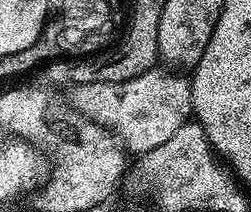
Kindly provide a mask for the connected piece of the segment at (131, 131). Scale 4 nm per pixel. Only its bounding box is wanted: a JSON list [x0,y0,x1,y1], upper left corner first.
[71,66,193,154]

